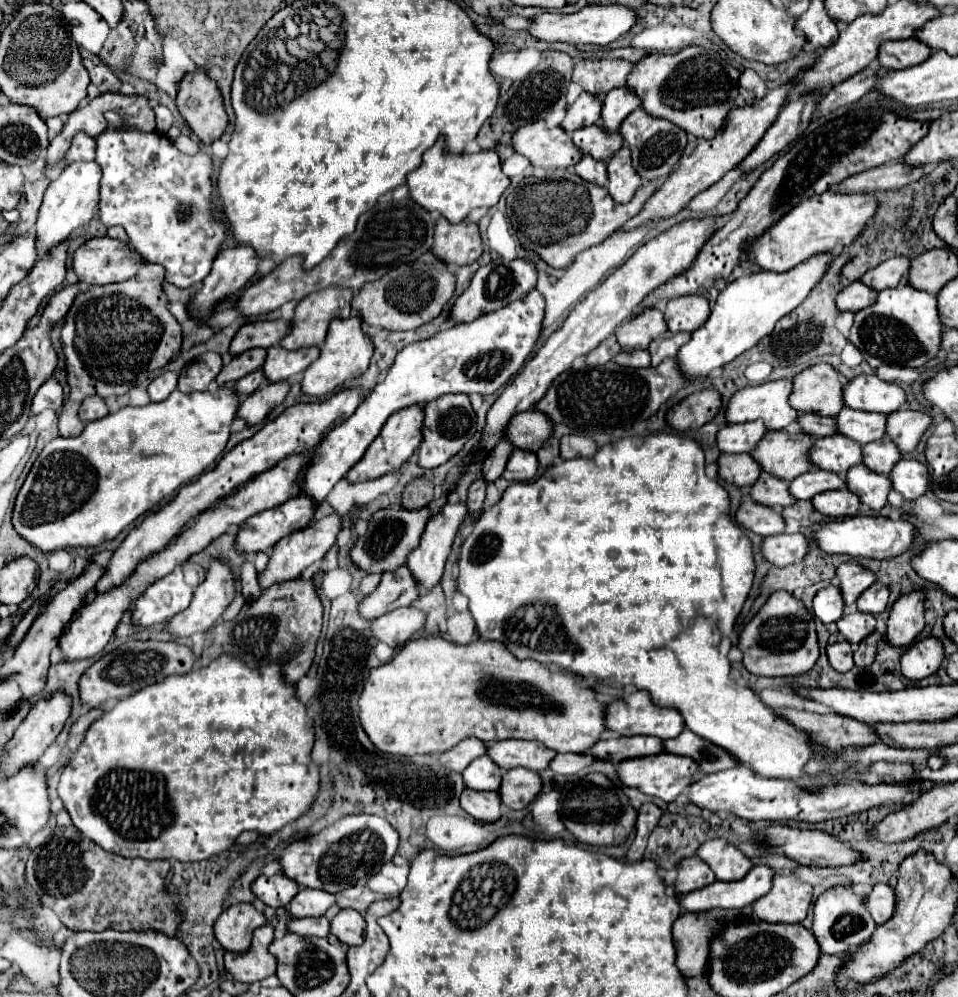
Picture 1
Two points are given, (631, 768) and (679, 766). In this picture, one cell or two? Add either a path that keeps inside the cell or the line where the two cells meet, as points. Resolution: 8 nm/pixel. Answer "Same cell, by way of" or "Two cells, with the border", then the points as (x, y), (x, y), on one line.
Same cell, by way of (656, 768)

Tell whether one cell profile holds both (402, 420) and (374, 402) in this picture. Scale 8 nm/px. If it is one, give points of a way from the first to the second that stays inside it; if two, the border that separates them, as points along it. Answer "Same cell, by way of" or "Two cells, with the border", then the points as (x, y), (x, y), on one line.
Two cells, with the border (346, 477), (347, 473), (363, 458), (367, 447), (373, 443), (375, 437), (381, 432), (385, 421), (393, 413), (411, 405), (424, 404)

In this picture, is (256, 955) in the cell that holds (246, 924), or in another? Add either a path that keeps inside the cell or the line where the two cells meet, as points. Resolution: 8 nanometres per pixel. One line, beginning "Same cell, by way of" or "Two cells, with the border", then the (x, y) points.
Two cells, with the border (226, 951), (240, 953), (249, 949), (253, 933), (259, 927), (263, 927), (263, 925), (268, 923)

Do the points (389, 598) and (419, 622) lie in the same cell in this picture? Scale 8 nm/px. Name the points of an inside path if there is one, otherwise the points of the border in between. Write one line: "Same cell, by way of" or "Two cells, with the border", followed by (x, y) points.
Two cells, with the border (372, 620), (378, 619), (379, 617), (386, 615), (387, 613), (392, 613), (397, 609), (412, 606)

